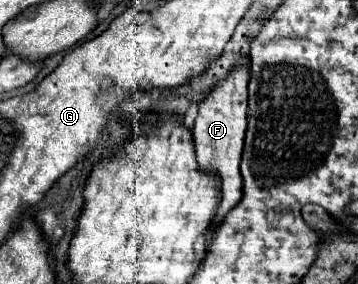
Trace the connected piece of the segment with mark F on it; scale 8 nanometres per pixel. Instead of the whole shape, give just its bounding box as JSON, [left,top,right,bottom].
[193,67,249,233]

